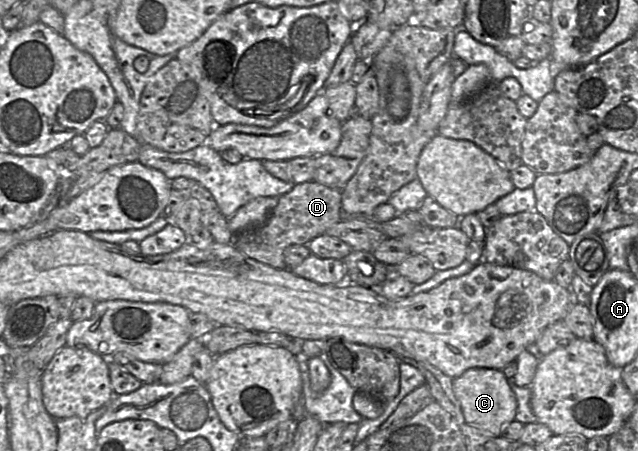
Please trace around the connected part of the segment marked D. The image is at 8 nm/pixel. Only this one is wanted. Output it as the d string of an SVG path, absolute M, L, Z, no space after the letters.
M313 180L295 184L289 192L278 197L277 205L263 224L236 234L232 244L254 260L274 268L285 269L288 267L283 256L284 250L294 244L307 245L313 238L324 234L329 227L342 221L342 211L341 189L330 188Z

